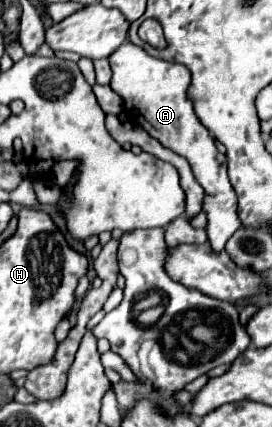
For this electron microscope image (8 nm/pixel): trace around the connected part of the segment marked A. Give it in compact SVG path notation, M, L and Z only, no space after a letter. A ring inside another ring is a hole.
M131 42L121 44L121 48L109 56L109 62L113 70L111 88L123 98L123 108L129 120L189 162L195 180L205 192L203 212L207 216L205 232L209 244L215 252L221 252L225 242L237 228L241 228L241 220L237 218L237 196L227 178L227 158L217 150L213 138L209 138L209 132L201 126L201 122L197 122L193 100L187 94L191 84L189 70L183 64L153 58Z

